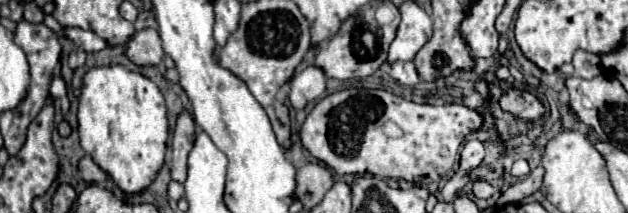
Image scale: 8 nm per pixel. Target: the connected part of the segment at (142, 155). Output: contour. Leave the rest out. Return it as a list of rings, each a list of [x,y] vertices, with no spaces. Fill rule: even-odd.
[[[122,65],[112,67],[94,67],[86,73],[80,107],[78,107],[78,133],[82,149],[94,159],[94,163],[104,169],[112,181],[124,193],[140,193],[144,191],[158,175],[164,165],[166,149],[168,149],[168,119],[166,105],[160,89],[144,75],[136,71],[128,71]]]

